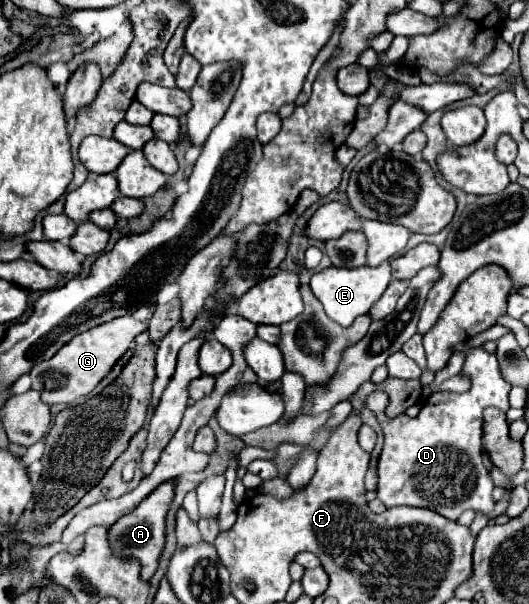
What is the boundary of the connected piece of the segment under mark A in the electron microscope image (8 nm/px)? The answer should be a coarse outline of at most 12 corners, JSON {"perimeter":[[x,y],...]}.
{"perimeter":[[173,482],[157,486],[109,526],[113,554],[157,568]]}

